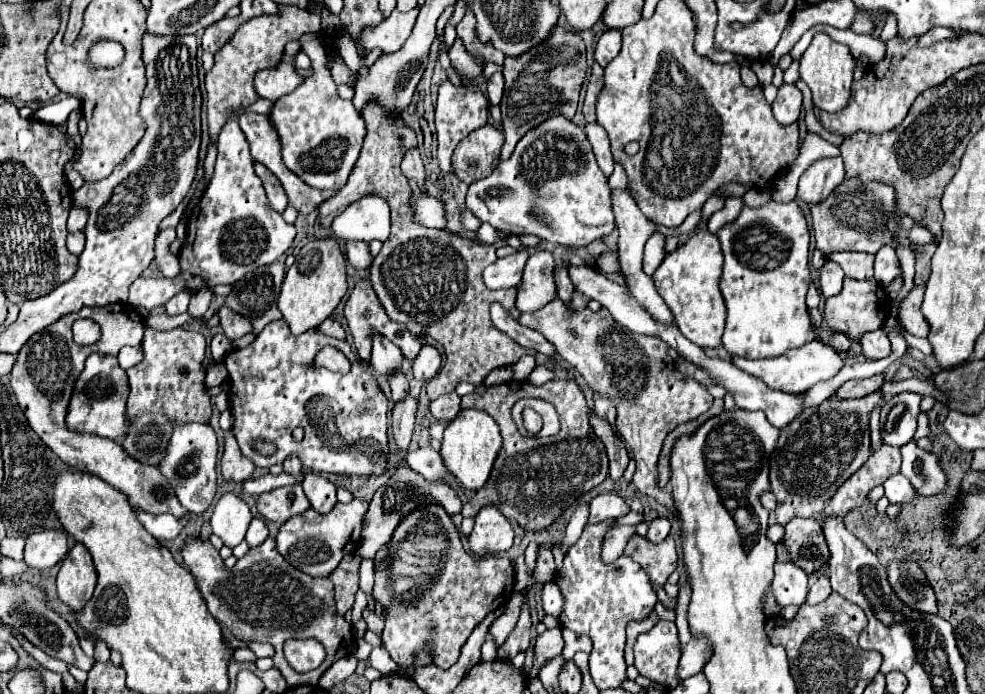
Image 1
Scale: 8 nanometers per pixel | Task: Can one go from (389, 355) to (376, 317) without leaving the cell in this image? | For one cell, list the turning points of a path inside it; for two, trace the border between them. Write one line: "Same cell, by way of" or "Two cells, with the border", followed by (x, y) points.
Two cells, with the border (370, 364), (372, 349), (370, 336), (372, 332), (380, 333), (389, 341), (392, 341), (401, 349), (402, 356)

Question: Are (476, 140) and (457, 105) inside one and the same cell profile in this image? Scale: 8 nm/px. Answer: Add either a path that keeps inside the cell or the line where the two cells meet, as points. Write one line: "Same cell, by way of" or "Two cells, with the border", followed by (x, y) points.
Two cells, with the border (452, 172), (452, 156), (457, 145), (471, 131), (475, 131), (475, 129), (483, 127), (483, 125), (490, 122)

